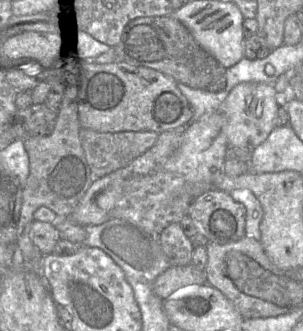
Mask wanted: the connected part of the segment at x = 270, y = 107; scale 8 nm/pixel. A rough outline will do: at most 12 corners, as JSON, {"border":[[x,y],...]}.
{"border":[[237,84],[220,107],[228,147],[252,152],[276,127],[274,85]]}

